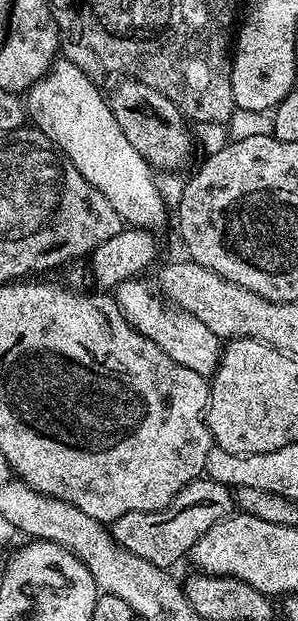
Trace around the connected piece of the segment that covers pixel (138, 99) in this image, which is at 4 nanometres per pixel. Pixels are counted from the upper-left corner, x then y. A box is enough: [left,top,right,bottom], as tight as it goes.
[107,78,195,173]

